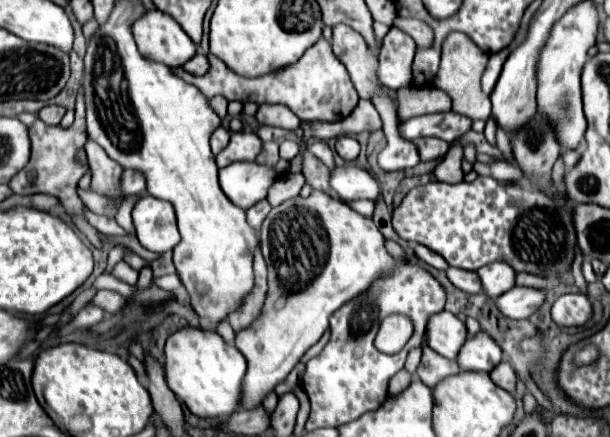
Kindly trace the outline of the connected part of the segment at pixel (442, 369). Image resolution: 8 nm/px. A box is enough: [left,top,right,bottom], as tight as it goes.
[418,346,460,388]

